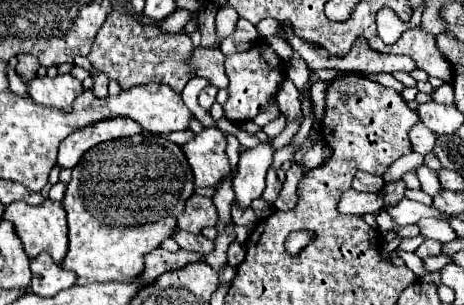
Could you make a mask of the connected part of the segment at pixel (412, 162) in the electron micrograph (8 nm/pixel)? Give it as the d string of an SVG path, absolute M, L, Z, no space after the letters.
M411 152L411 154L403 156L401 160L397 160L397 162L383 174L383 180L385 180L385 182L399 180L405 172L409 172L409 170L417 170L421 164L423 164L423 156L417 154L417 152Z

